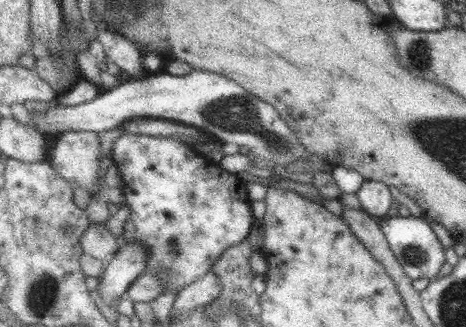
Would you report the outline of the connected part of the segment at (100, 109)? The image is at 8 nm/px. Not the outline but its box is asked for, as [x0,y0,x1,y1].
[30,70,325,177]

